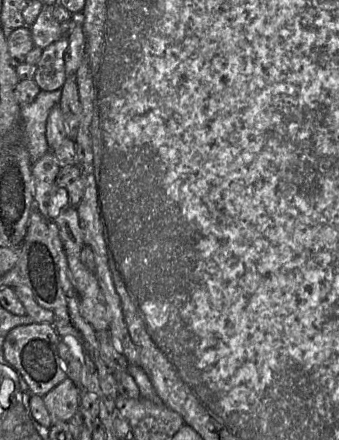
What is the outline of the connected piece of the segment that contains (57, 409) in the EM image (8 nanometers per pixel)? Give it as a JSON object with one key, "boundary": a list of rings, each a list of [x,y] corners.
{"boundary":[[[66,377],[42,397],[52,424],[68,422],[79,411],[80,394],[81,387]]]}

